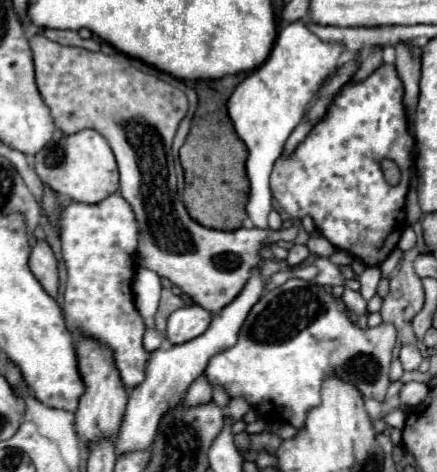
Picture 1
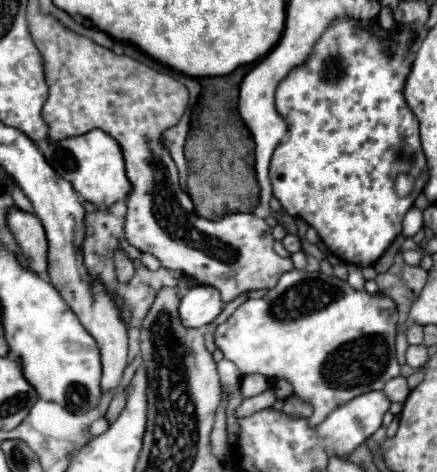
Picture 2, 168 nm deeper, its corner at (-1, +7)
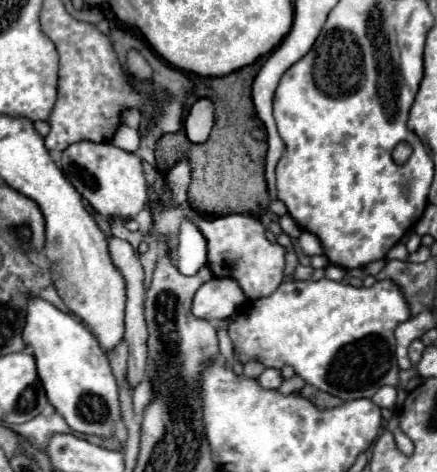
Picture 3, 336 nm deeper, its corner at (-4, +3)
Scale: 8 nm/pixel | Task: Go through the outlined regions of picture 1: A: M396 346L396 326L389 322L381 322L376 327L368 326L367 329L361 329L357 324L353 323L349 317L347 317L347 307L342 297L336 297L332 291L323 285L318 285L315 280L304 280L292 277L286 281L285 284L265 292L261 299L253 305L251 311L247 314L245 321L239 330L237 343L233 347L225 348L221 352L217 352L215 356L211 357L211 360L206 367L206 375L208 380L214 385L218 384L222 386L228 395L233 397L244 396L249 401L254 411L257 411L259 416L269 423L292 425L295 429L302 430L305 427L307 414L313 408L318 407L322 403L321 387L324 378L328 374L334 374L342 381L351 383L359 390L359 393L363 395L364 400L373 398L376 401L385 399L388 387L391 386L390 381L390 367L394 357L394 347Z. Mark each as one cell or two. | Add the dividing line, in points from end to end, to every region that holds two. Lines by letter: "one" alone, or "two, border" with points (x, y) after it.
A: one

